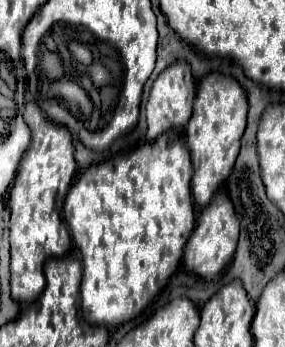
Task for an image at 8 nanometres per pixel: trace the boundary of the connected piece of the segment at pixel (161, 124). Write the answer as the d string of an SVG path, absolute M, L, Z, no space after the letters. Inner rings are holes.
M175 61L155 79L155 83L151 87L149 101L147 101L147 125L149 125L147 139L153 141L155 137L159 137L161 133L165 133L169 129L183 127L191 117L193 99L195 99L195 83L193 83L191 67L187 61Z

